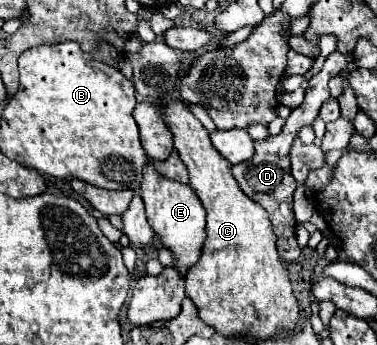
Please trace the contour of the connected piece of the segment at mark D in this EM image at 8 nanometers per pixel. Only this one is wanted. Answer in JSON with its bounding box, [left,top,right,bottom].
[232,51,352,259]

